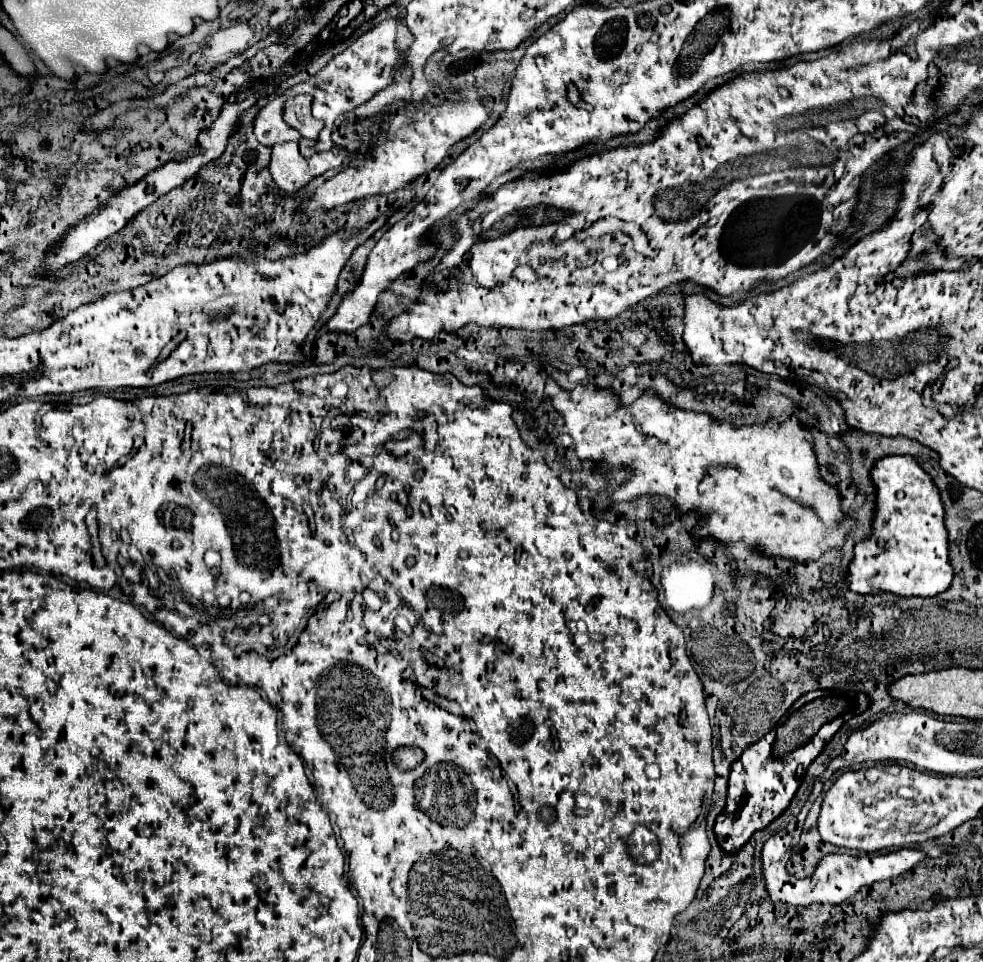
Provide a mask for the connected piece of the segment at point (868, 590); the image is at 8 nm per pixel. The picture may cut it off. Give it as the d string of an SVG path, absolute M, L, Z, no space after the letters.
M904 455L878 459L870 471L870 479L876 487L872 533L870 539L854 545L854 557L846 571L848 589L860 595L892 593L900 597L934 597L946 591L952 583L954 569L948 561L948 533L944 529L944 507L940 505L940 495L936 493L936 485L932 485L932 479L928 479L924 469L920 469L920 465L912 457Z

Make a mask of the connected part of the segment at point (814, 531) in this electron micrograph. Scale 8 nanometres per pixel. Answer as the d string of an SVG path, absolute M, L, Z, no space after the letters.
M552 379L546 385L546 397L562 411L580 459L602 461L608 467L626 467L632 471L630 481L612 493L612 501L632 501L640 495L656 493L670 497L682 513L696 507L708 513L708 519L698 523L694 539L712 535L718 541L744 541L750 547L758 547L768 557L806 561L820 557L830 547L842 547L846 533L854 525L852 519L840 513L838 489L822 481L812 449L812 435L796 417L790 417L786 423L770 419L764 425L734 429L730 423L714 421L706 413L670 407L654 391L646 391L632 405L620 407L610 391L596 389L592 383L578 385L574 391L564 391Z

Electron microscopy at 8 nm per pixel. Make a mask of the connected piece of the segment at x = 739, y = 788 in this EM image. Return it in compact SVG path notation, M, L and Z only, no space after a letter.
M842 717L832 719L830 723L822 725L820 731L806 745L802 745L796 751L792 751L784 757L778 757L778 759L770 757L772 745L774 745L772 733L764 735L760 741L756 741L744 749L744 753L730 767L728 799L726 799L724 811L716 817L716 825L714 825L718 845L722 849L726 849L726 853L736 853L752 837L752 833L764 829L766 825L770 825L776 817L780 817L788 809L796 789L800 787L798 771L806 771L806 767L820 755L826 741L830 741L832 735L842 727L842 723L844 723Z

